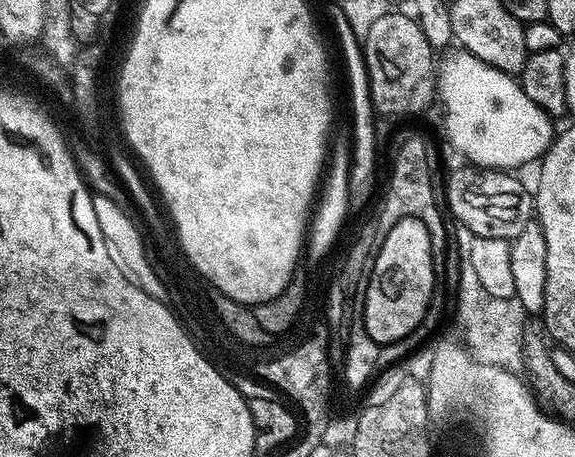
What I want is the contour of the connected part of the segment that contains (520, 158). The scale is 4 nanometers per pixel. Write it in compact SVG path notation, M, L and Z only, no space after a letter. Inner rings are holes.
M464 51L449 53L435 69L435 97L441 100L441 121L445 124L445 137L457 153L466 157L468 164L482 169L517 171L520 165L540 162L555 140L554 118L544 113L523 91L516 76L483 63L475 55Z

